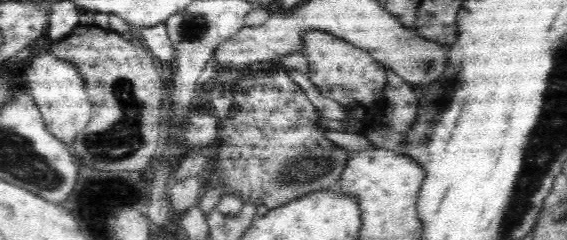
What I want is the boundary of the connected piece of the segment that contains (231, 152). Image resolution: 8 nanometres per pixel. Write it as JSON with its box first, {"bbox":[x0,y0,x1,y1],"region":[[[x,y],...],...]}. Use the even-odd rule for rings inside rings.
{"bbox":[203,64,350,209],"region":[[[282,64],[275,65],[278,67],[277,72],[260,78],[247,76],[236,81],[230,89],[229,93],[239,110],[234,117],[221,120],[220,139],[213,146],[211,160],[203,172],[203,191],[222,186],[222,192],[238,194],[244,204],[263,204],[268,209],[273,209],[309,192],[332,189],[340,179],[350,159],[348,150],[327,139],[327,129],[315,123],[319,120],[320,112],[309,101],[305,90],[292,81]]]}

